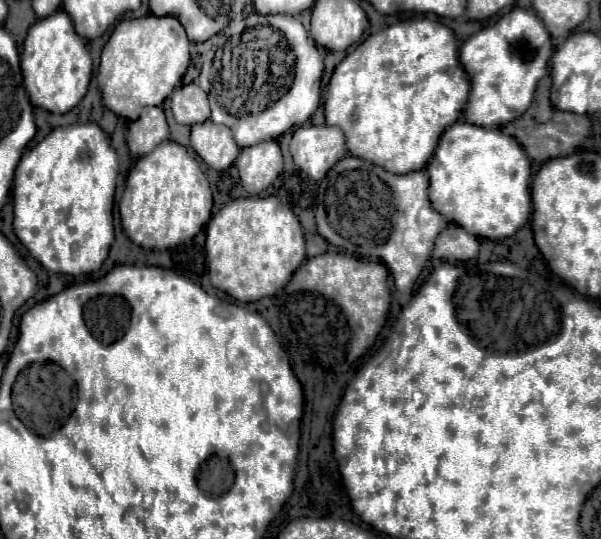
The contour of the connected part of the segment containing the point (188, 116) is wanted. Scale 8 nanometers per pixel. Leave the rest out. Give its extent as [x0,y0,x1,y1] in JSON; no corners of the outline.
[172,83,210,127]

